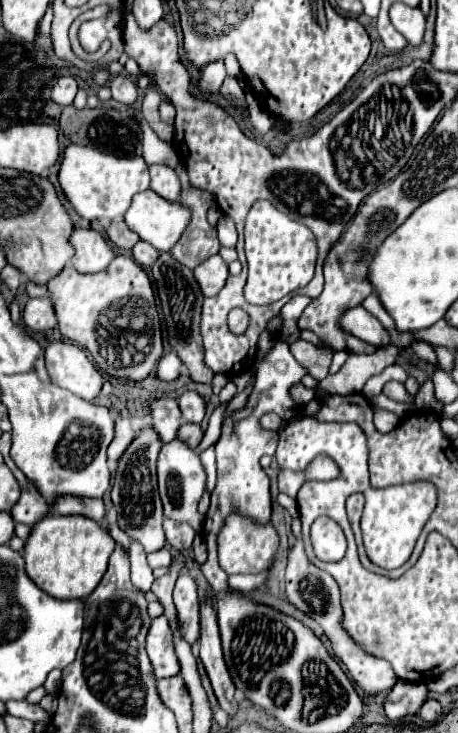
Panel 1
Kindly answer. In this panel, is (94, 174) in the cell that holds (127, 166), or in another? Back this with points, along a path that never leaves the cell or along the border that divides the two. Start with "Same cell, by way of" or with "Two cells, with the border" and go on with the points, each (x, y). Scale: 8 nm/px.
Same cell, by way of (110, 168)

